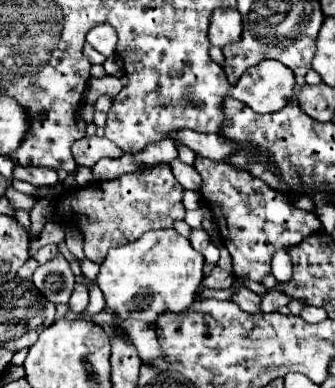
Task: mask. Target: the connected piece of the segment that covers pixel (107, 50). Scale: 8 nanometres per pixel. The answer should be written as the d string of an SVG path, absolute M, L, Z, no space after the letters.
M97 25L87 33L87 43L93 45L101 55L111 57L117 47L117 31L111 25Z

